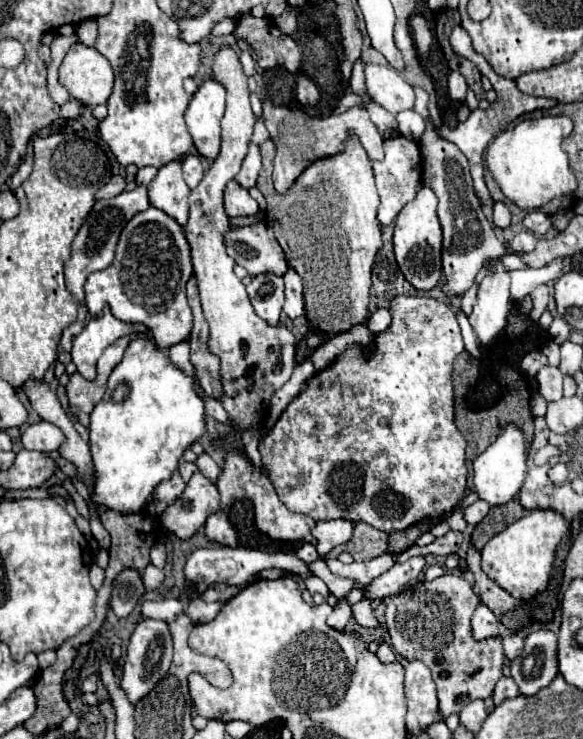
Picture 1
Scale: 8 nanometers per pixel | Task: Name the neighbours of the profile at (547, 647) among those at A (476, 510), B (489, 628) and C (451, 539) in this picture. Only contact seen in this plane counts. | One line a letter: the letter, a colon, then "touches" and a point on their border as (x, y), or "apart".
A: apart
B: apart
C: apart

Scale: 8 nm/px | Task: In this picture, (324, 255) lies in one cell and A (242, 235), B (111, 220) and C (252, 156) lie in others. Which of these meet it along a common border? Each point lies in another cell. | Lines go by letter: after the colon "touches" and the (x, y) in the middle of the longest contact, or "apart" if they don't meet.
A: touches (278, 242)
B: apart
C: touches (261, 164)

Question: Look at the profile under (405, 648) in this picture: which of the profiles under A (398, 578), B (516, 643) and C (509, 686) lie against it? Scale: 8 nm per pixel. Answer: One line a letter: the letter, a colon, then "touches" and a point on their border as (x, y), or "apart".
A: touches (408, 584)
B: touches (503, 648)
C: touches (495, 685)

